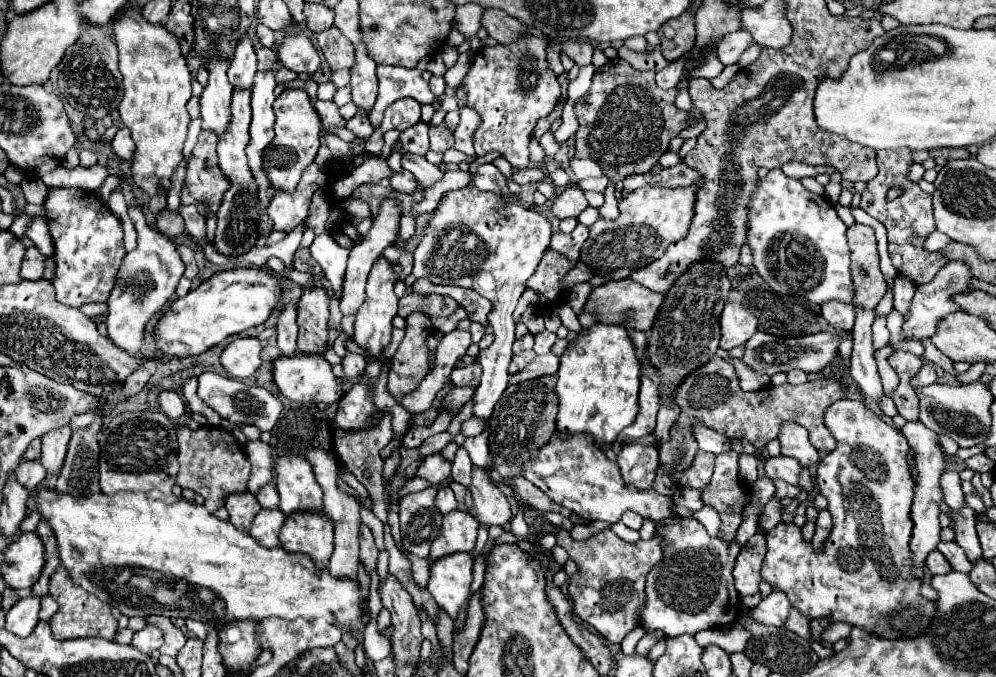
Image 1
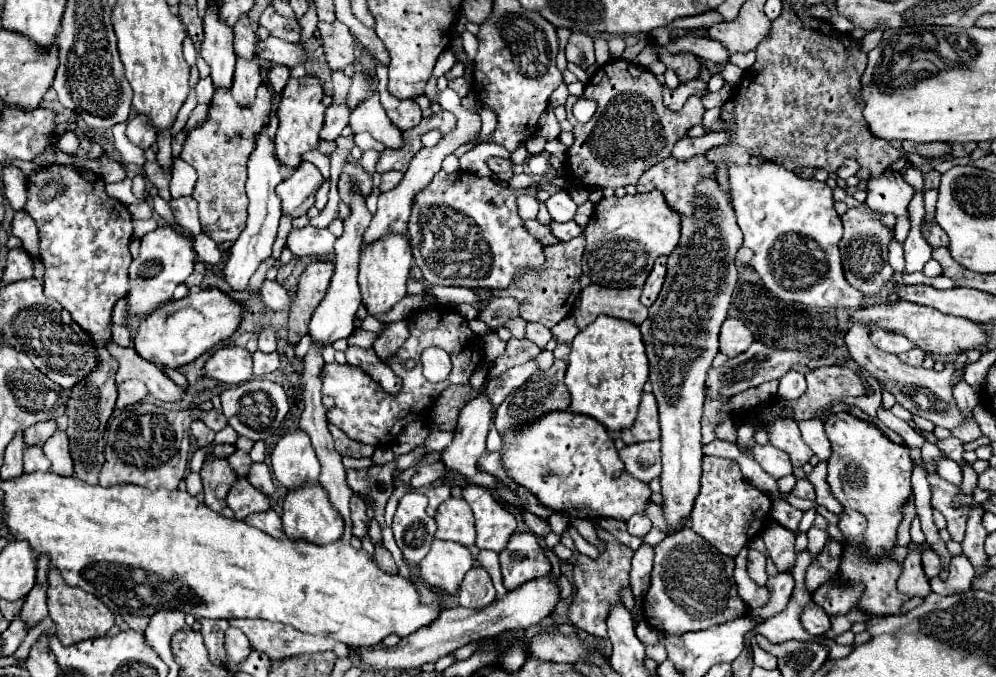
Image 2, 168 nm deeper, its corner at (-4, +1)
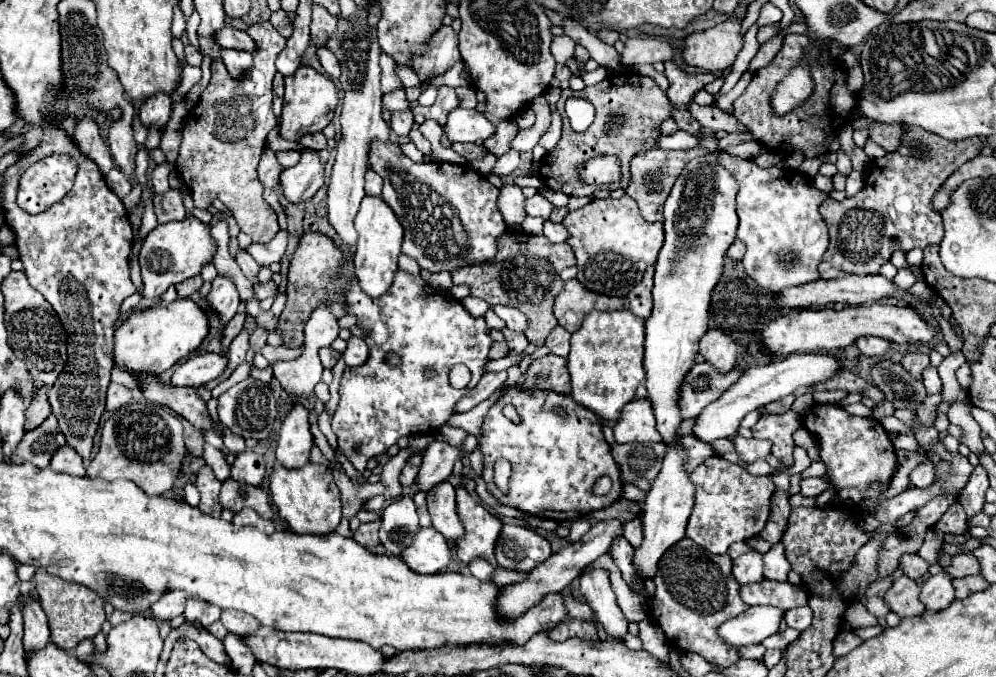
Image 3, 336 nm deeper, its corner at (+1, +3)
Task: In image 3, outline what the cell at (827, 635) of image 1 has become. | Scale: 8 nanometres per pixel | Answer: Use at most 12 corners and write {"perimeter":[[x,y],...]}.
{"perimeter":[[811,608],[785,612],[789,628],[803,630],[811,624]]}

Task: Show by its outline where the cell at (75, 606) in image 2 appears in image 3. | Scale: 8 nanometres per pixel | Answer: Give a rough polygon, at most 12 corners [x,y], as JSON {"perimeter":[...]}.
{"perimeter":[[35,572],[51,640],[73,650],[105,622],[91,588]]}

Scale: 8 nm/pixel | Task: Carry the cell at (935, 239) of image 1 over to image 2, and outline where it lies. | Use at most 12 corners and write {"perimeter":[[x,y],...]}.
{"perimeter":[[926,190],[926,218],[930,226],[936,216],[938,190]]}

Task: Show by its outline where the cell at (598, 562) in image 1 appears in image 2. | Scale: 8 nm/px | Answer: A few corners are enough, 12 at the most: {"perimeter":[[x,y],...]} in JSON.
{"perimeter":[[598,528],[596,560],[580,556],[568,616],[608,638],[606,618],[630,584],[634,550]]}

